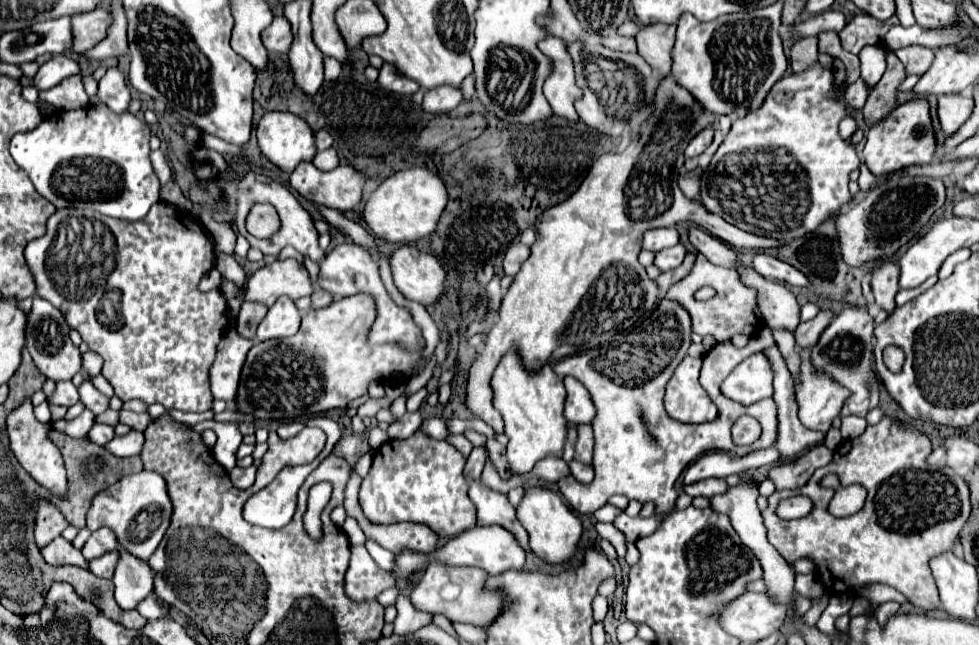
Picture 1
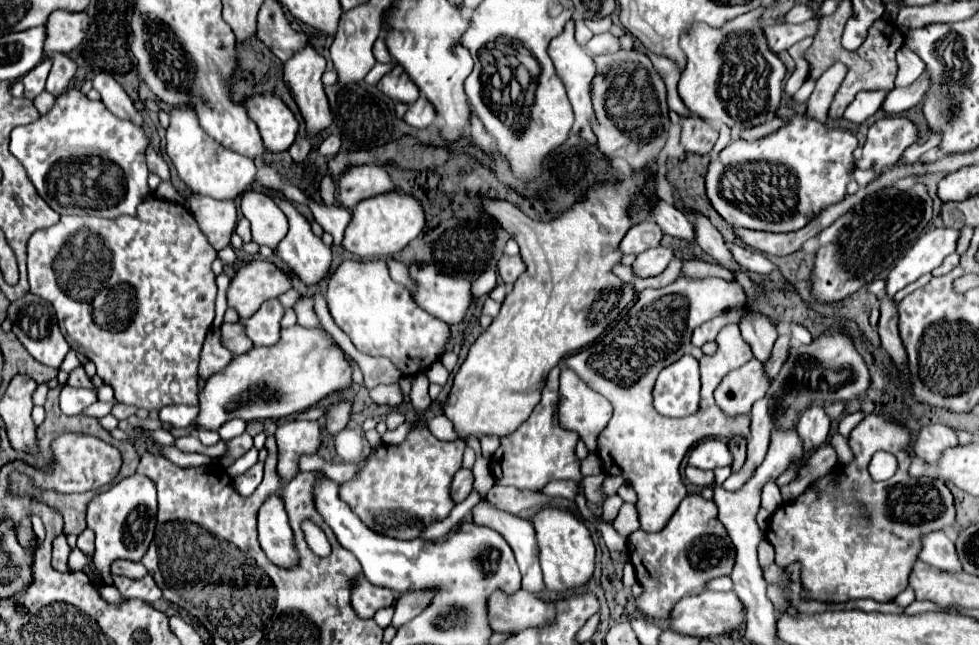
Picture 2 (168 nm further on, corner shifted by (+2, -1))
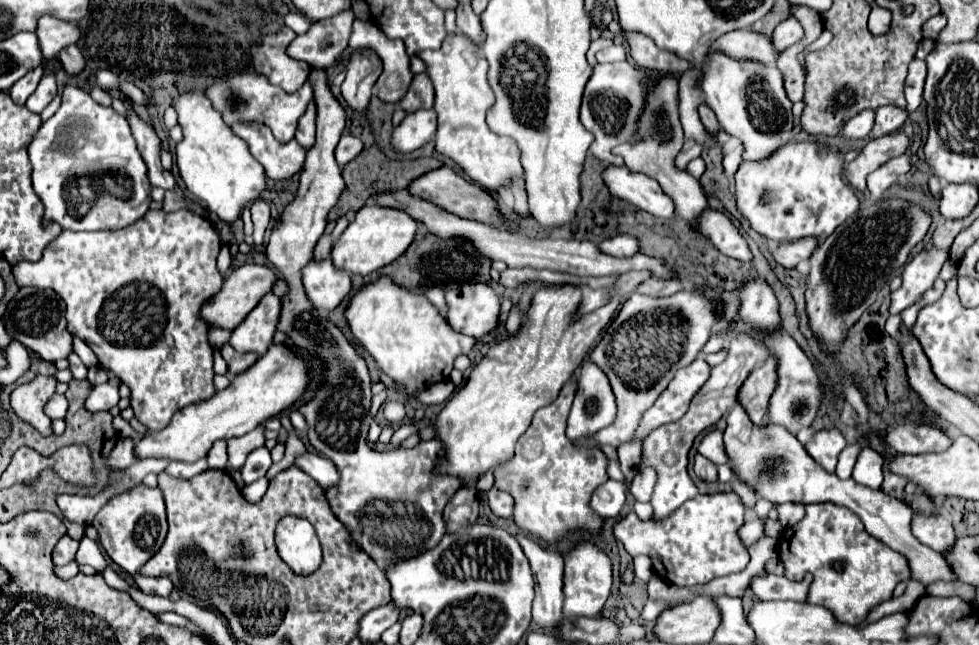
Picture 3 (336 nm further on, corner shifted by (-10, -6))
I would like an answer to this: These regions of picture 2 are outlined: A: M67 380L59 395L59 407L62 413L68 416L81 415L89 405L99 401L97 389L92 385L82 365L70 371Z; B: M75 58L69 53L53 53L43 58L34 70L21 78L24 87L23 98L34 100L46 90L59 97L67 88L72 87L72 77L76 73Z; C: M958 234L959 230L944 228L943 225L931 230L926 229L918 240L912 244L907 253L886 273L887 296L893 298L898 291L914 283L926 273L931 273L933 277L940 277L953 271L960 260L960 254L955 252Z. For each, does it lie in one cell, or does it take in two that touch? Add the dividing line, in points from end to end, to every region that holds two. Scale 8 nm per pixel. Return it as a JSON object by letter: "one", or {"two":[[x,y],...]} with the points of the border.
{"A":{"two":[[66,384],[76,387],[93,388]]},"B":{"two":[[48,56],[50,67],[44,85],[45,89]]},"C":{"two":[[955,252],[949,254],[931,273]]}}

